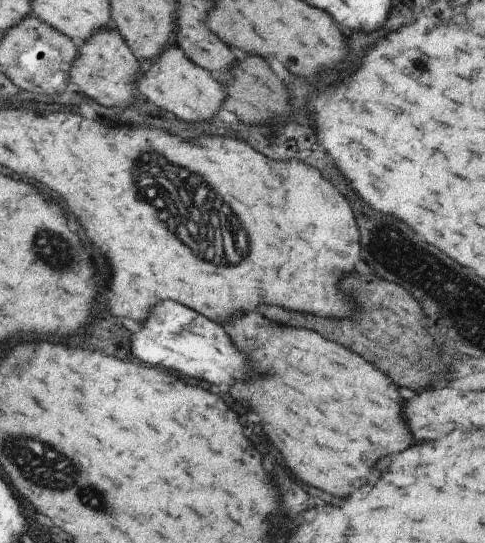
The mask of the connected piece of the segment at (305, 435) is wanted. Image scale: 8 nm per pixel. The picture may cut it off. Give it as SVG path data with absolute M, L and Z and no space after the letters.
M248 311L246 317L234 313L222 329L262 373L258 379L234 383L230 395L260 417L264 435L274 449L278 447L298 481L344 497L364 479L368 483L378 477L378 471L372 471L378 457L398 453L412 443L400 415L400 395L390 379L363 357L339 343L324 341L314 331L270 323L256 311Z

